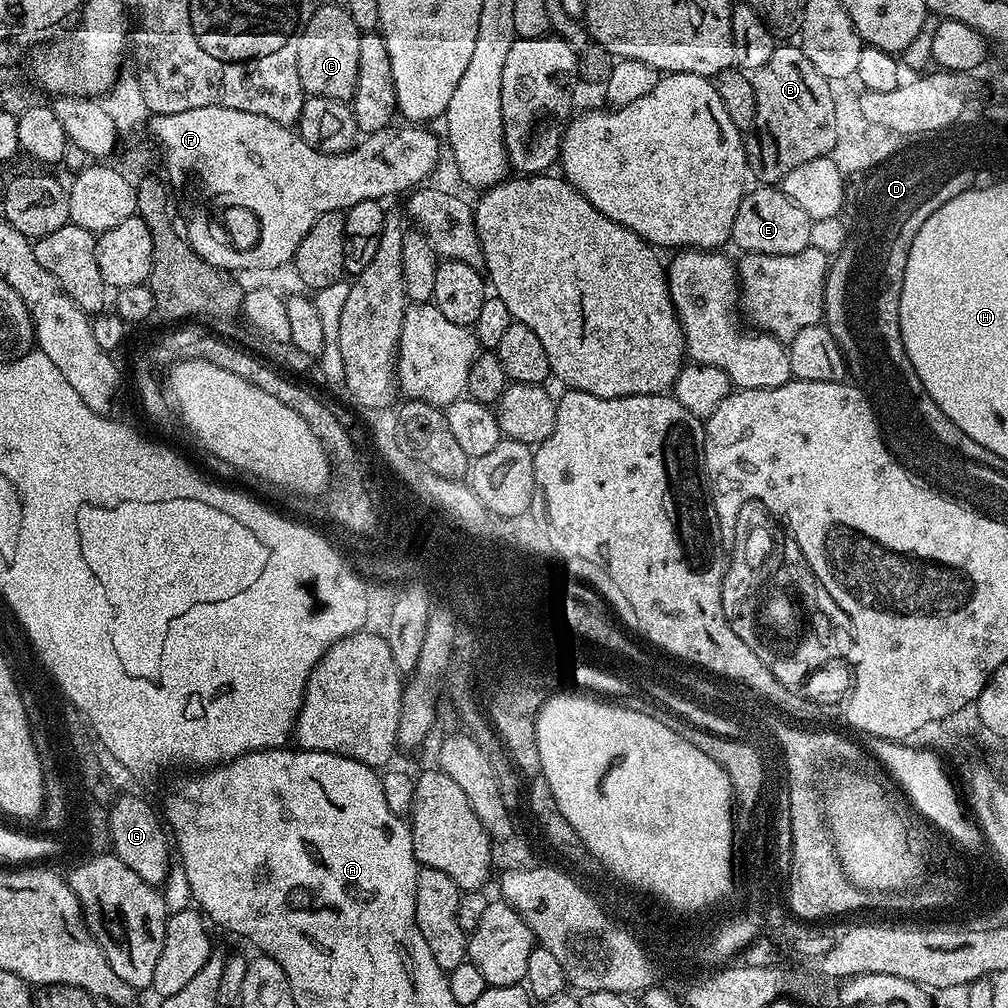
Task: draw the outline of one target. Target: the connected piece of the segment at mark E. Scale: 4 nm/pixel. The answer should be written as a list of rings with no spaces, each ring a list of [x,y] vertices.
[[[759,186],[745,191],[742,202],[738,206],[738,214],[734,217],[734,230],[731,243],[737,244],[741,253],[770,254],[785,256],[798,254],[810,246],[810,226],[813,220],[779,187]]]

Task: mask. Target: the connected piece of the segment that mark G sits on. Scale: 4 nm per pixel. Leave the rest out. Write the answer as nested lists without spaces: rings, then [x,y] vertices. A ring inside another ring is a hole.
[[[136,794],[117,795],[107,811],[109,843],[113,855],[130,867],[138,878],[148,885],[161,887],[165,878],[172,871],[170,840],[159,816],[153,806]]]

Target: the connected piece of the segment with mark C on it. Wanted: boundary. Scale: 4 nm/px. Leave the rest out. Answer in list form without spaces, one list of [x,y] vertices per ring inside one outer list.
[[[324,2],[314,10],[310,22],[306,22],[306,30],[302,30],[302,38],[298,38],[298,78],[308,96],[351,101],[358,86],[358,42],[361,35],[360,27],[356,25],[354,18],[350,18],[347,8]]]

